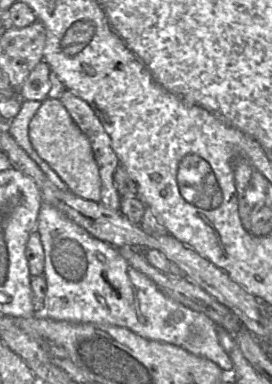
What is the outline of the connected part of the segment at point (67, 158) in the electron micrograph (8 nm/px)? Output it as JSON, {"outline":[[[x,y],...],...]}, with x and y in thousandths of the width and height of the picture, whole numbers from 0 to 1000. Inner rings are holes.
{"outline":[[[169,255],[151,266],[107,323],[107,359],[140,406],[210,451],[257,500],[368,526],[371,466],[335,372],[217,258]]]}

